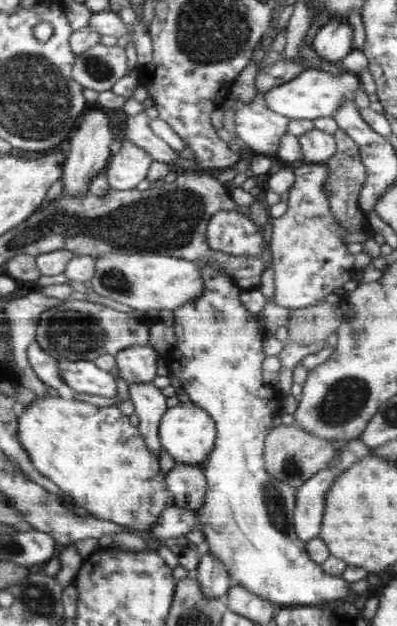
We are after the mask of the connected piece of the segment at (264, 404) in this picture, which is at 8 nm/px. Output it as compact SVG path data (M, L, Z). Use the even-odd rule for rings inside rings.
M196 262L196 268L200 270L200 276L205 280L205 292L201 294L200 298L192 302L185 302L185 304L173 311L173 330L176 335L174 351L176 353L177 363L173 367L172 372L180 379L184 392L188 394L191 402L206 410L215 422L216 427L217 435L214 448L210 453L210 457L208 457L208 461L206 461L203 466L203 472L207 482L206 497L204 505L197 510L196 517L198 518L198 526L205 536L205 541L208 542L208 546L210 546L208 553L224 563L228 571L228 576L231 578L234 585L243 586L246 590L249 590L248 592L252 592L252 594L256 594L256 596L262 597L264 600L270 600L270 602L277 604L278 607L290 605L319 605L355 600L357 595L350 592L349 582L346 582L341 576L335 577L334 575L326 574L320 564L310 560L305 549L305 542L297 538L294 528L293 512L296 506L296 495L299 493L299 490L296 489L296 487L286 484L286 482L282 483L272 479L272 475L266 473L263 456L265 438L270 430L274 428L272 419L280 414L281 397L283 397L283 395L274 388L273 384L266 383L261 373L261 366L265 359L263 344L266 336L261 332L261 328L256 319L257 315L256 313L248 312L248 309L242 304L242 301L239 299L239 294L242 292L242 289L236 286L228 275L222 273L222 267L218 265L218 262L208 262L208 265L202 265L202 262Z

